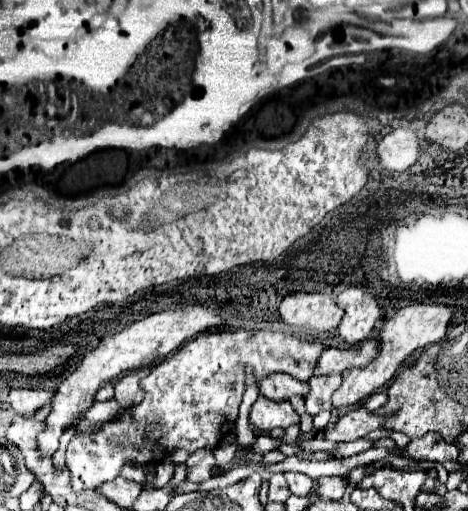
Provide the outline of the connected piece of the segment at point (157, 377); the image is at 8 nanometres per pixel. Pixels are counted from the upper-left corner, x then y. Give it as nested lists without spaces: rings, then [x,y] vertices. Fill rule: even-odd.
[[[245,330],[233,334],[199,334],[185,342],[181,350],[175,350],[169,358],[159,362],[149,376],[141,380],[145,396],[137,406],[123,410],[115,420],[101,424],[99,430],[87,436],[71,438],[66,461],[71,468],[73,489],[76,492],[95,489],[113,480],[127,462],[161,462],[179,448],[189,454],[199,448],[213,450],[233,430],[246,389],[243,378],[235,378],[235,370],[243,372],[243,366],[249,364],[257,382],[275,372],[307,380],[323,350],[323,344],[299,340],[281,332]]]

